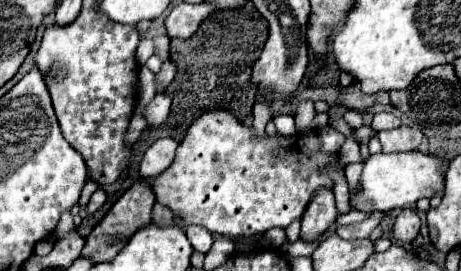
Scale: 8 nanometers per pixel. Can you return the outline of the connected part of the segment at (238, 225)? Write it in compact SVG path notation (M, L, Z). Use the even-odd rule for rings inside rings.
M208 111L190 125L176 151L174 163L156 177L152 189L156 193L156 201L170 207L184 225L202 225L208 231L230 239L254 237L266 233L272 227L286 229L292 221L300 221L318 189L334 189L334 181L322 173L322 169L336 165L336 169L344 171L344 165L340 163L338 155L322 155L320 149L322 141L318 139L316 129L308 133L294 133L290 137L280 133L256 137L254 129L242 125L232 113Z

